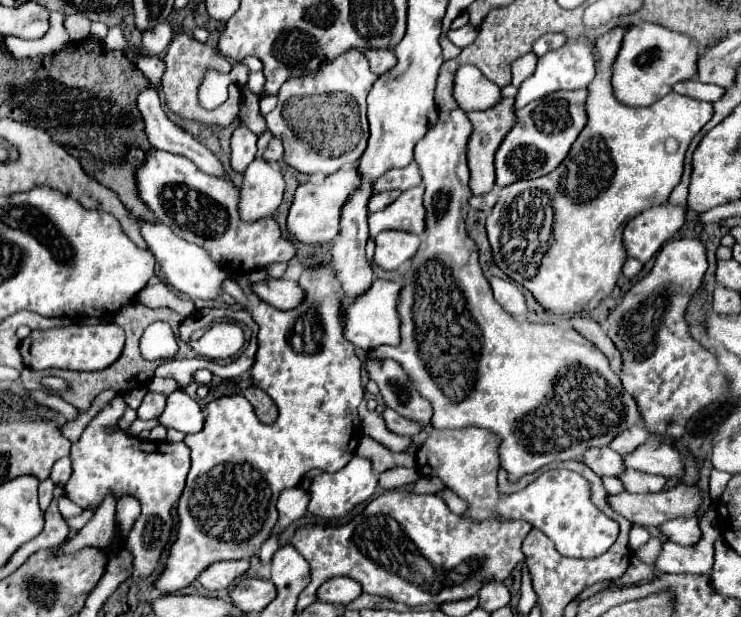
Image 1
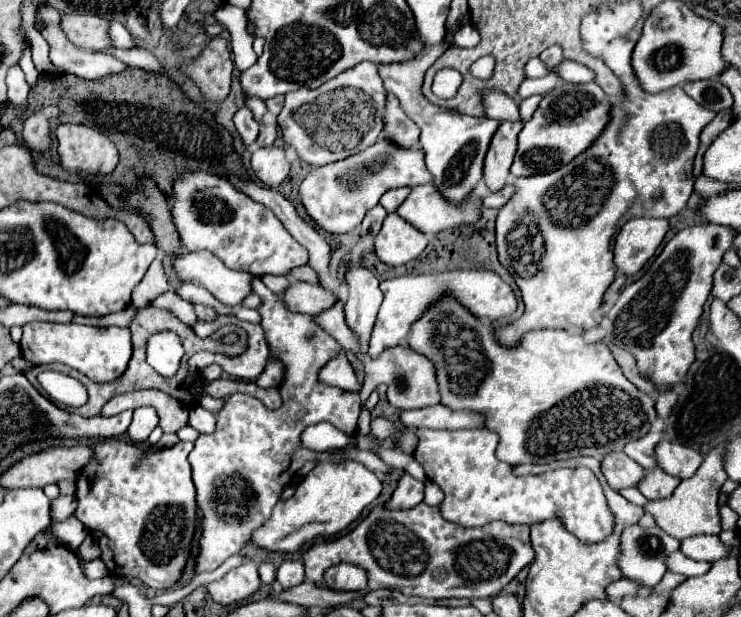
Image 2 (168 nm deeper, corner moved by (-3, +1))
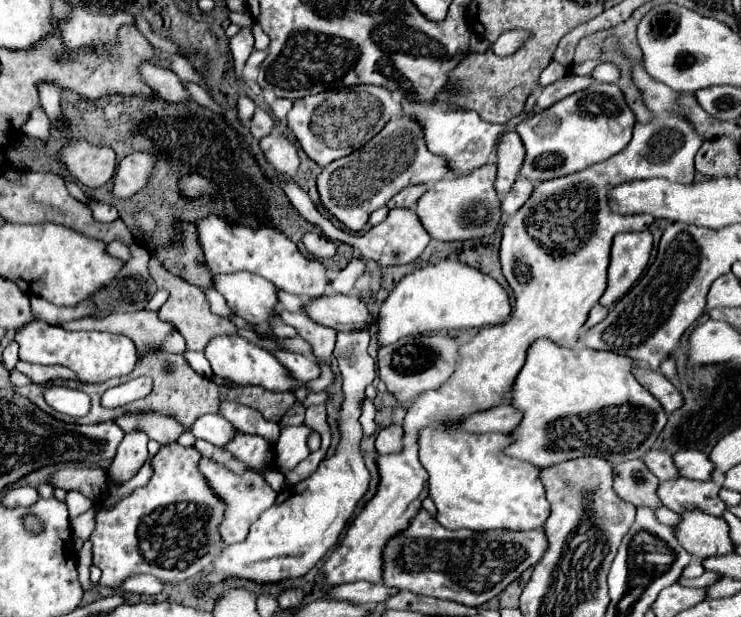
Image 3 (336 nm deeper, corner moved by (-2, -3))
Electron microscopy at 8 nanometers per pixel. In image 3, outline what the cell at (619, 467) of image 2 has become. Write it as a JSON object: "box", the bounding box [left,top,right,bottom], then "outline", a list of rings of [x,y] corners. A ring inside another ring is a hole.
{"box":[613,460,661,508],"outline":[[[627,460],[613,468],[613,488],[617,496],[633,506],[659,508],[661,502],[655,494],[657,486],[659,480],[641,460]]]}

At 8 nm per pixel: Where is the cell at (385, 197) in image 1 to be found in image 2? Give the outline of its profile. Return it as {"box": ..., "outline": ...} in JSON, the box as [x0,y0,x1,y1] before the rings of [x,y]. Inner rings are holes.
{"box":[380,188,412,212],"outline":[[[394,188],[394,190],[388,190],[382,198],[380,198],[380,204],[384,206],[386,212],[394,212],[404,200],[406,196],[410,194],[412,188]]]}

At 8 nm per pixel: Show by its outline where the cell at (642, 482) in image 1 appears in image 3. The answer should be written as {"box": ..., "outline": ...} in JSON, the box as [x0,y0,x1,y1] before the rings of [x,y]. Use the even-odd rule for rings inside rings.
{"box":[657,478,725,516],"outline":[[[677,478],[661,482],[657,488],[657,496],[661,504],[677,514],[687,510],[705,510],[707,514],[721,516],[725,512],[725,502],[717,496],[719,484],[713,480],[699,482],[689,478]]]}

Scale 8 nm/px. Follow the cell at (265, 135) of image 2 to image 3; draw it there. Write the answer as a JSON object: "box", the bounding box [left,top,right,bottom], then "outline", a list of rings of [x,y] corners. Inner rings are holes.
{"box":[249,110,275,140],"outline":[[[257,110],[255,116],[253,116],[251,122],[249,122],[249,130],[251,130],[251,134],[253,134],[257,140],[269,136],[271,130],[273,130],[273,126],[275,126],[275,122],[273,122],[271,114],[267,114],[267,112],[263,112],[263,110]]]}

